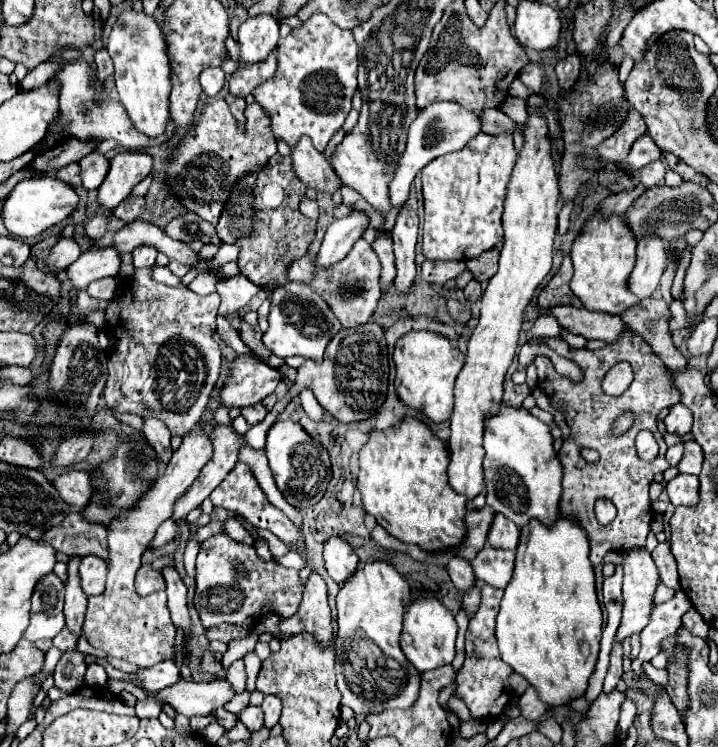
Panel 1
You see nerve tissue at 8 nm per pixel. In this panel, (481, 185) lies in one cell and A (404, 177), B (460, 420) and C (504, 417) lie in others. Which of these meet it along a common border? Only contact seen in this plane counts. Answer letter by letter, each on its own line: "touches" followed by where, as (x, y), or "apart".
A: touches (450, 152)
B: touches (505, 195)
C: apart

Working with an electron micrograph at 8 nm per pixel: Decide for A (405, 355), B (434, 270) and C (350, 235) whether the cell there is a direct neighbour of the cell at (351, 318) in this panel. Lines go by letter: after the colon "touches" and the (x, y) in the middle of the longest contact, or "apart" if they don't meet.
A: apart
B: apart
C: touches (336, 262)

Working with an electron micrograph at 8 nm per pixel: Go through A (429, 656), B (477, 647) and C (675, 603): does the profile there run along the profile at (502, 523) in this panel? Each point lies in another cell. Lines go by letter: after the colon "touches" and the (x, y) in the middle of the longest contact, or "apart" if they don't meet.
A: apart
B: apart
C: apart

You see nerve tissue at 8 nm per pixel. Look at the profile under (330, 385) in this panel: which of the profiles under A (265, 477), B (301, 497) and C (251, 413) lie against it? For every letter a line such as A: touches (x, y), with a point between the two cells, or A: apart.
A: touches (253, 448)
B: touches (267, 433)
C: touches (260, 420)

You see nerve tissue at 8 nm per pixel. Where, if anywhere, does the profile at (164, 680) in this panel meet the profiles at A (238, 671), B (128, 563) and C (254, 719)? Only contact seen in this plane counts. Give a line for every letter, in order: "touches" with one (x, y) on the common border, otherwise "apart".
A: apart
B: touches (155, 663)
C: apart

